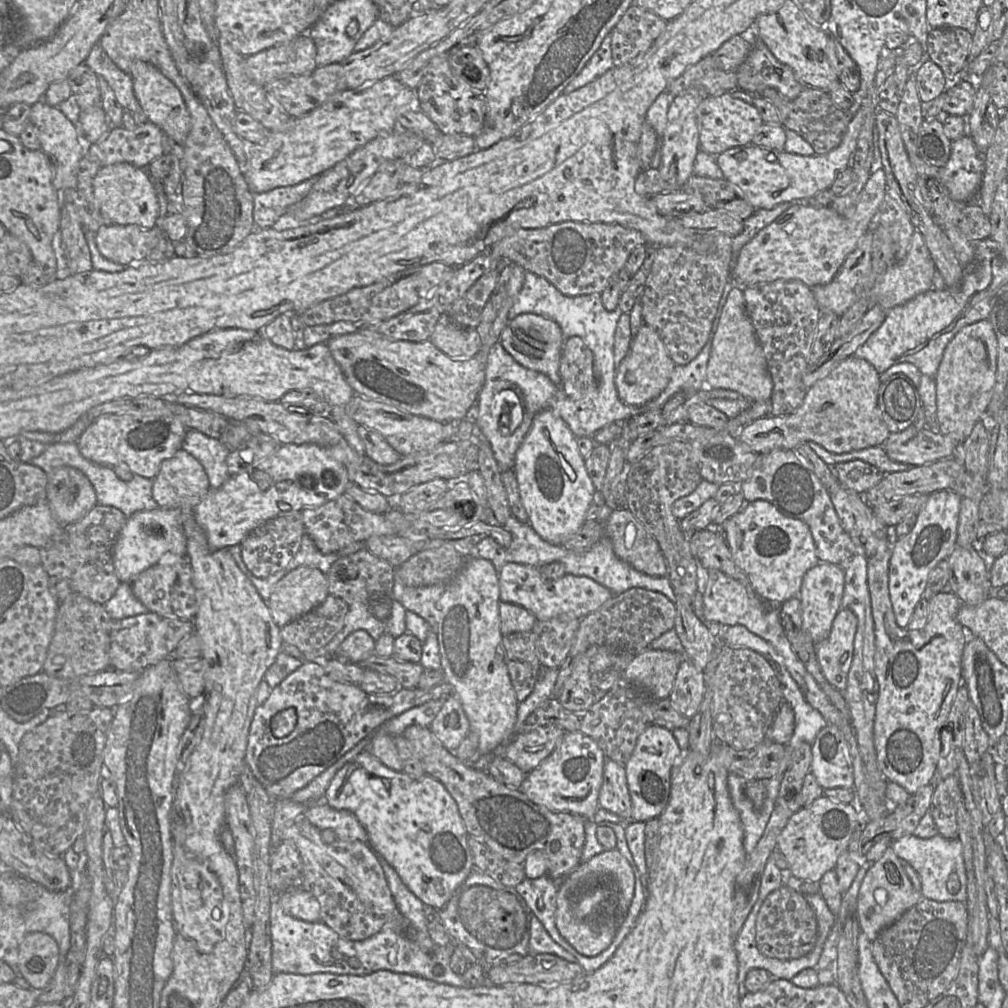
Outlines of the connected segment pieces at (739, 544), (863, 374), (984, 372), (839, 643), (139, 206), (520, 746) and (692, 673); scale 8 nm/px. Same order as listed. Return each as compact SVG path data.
M765 500L748 503L720 527L714 522L712 524L714 531L723 533L735 563L747 574L756 593L770 603L781 604L788 599L799 597L805 573L820 563L809 526L799 519L785 516Z
M854 355L850 356L841 361L827 377L807 389L802 405L794 413L757 419L743 428L737 438L759 454L777 449L794 450L797 445L810 441L815 441L829 452L837 454L883 445L891 432L878 406L880 384L880 374L869 362Z
M989 320L964 326L946 346L934 381L940 432L960 442L987 411L996 381L997 338Z
M841 608L833 620L830 635L816 644L819 665L824 677L841 693L847 687L857 627L857 616L851 610Z
M125 162L100 168L93 180L94 196L114 225L134 224L143 229L153 228L159 217L157 190L157 183L146 169Z
M556 726L519 732L511 740L505 757L525 774L540 765L557 747L566 732Z
M685 657L676 675L670 701L681 714L691 719L698 711L705 693L704 672Z

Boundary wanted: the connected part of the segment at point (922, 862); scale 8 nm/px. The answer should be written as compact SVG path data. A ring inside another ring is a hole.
M908 835L893 841L891 848L899 859L909 863L918 873L922 886L920 893L924 898L937 902L959 901L966 904L967 873L962 843L958 838L946 839L937 835L925 839ZM951 874L956 874L960 882L960 889L955 893L951 893L947 888L947 881Z

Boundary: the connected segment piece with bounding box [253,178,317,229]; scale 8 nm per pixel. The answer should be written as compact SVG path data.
M310 178L296 185L277 187L253 193L253 220L255 228L272 227L277 219L302 200L313 187L317 178Z

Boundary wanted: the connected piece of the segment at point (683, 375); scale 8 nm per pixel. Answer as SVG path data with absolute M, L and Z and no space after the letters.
M710 333L707 343L695 359L687 365L675 366L667 387L659 397L639 407L644 407L644 411L660 409L678 392L691 394L701 390L706 384L707 365L714 333Z

